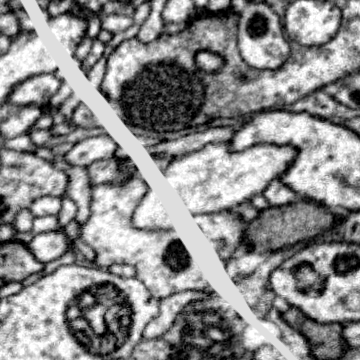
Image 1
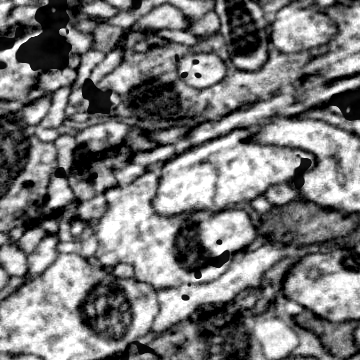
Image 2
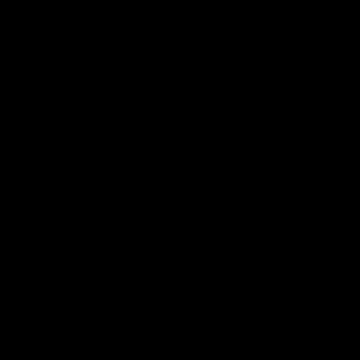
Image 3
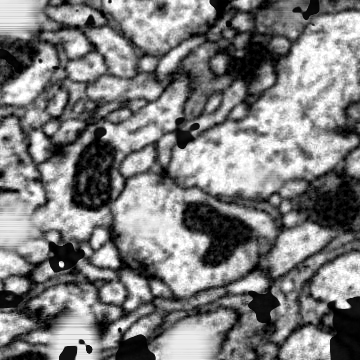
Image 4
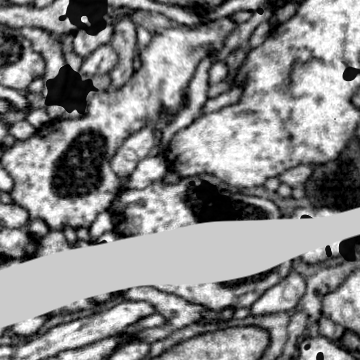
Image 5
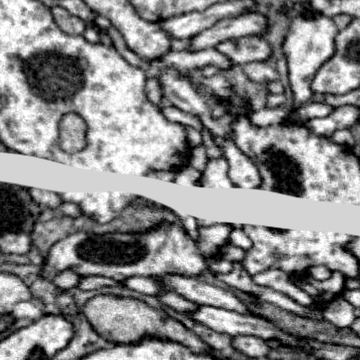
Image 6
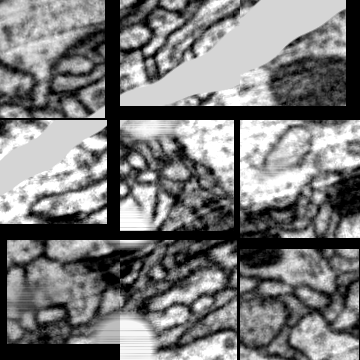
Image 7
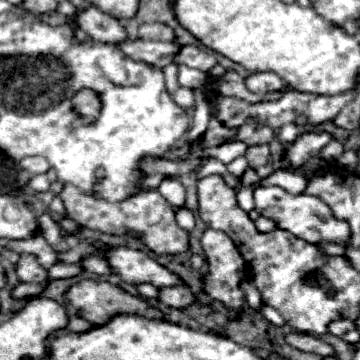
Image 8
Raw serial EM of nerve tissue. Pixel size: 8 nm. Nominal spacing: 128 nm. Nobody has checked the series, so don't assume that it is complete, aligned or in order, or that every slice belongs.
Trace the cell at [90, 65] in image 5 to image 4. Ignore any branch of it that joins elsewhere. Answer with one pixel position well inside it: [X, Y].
[109, 89]

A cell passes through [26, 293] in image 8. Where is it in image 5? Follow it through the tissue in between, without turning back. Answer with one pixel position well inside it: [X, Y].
[286, 296]

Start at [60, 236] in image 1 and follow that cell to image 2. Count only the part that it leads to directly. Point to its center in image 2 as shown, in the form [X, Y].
[41, 259]

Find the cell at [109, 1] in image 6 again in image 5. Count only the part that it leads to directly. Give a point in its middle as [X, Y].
[62, 177]

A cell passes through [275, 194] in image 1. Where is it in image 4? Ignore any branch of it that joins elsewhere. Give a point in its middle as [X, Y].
[297, 188]

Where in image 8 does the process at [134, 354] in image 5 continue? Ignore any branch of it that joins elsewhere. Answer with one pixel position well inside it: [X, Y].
[302, 342]

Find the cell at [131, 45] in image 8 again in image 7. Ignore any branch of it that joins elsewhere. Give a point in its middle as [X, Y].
[165, 24]

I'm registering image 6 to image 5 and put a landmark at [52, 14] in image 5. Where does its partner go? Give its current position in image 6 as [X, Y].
[305, 19]

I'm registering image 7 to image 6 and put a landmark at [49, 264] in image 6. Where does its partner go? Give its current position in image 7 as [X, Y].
[310, 267]

